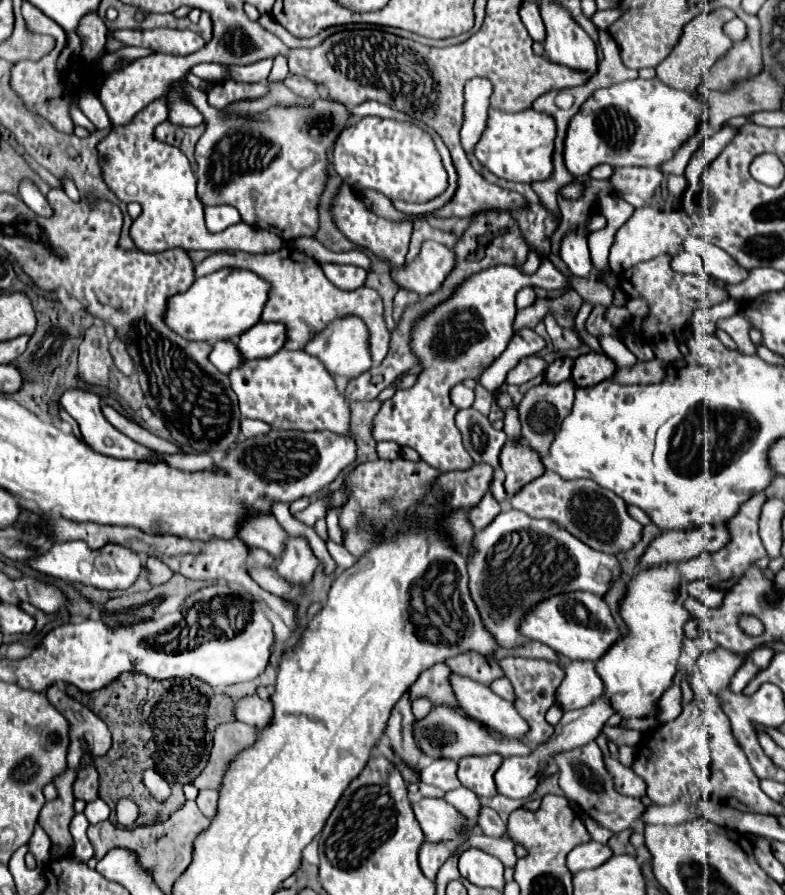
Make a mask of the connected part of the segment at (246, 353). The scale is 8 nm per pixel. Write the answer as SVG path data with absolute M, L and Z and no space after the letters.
M256 323L244 335L238 337L238 349L244 359L266 359L282 349L286 329L282 323Z

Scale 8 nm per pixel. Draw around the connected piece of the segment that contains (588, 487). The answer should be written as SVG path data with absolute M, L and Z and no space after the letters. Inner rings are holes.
M544 471L538 479L522 487L512 499L512 507L528 513L530 517L544 517L560 523L566 531L582 543L604 553L622 553L634 547L642 537L642 525L626 511L624 499L588 479L562 479L552 471Z

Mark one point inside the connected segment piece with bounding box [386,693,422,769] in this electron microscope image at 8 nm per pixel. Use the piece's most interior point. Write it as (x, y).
(399, 731)

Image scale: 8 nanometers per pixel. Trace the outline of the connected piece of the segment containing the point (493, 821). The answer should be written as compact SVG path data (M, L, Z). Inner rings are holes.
M480 807L476 827L480 827L480 831L484 835L490 835L490 837L500 837L500 835L506 833L506 825L498 817L498 813L494 809L490 809L490 807Z

